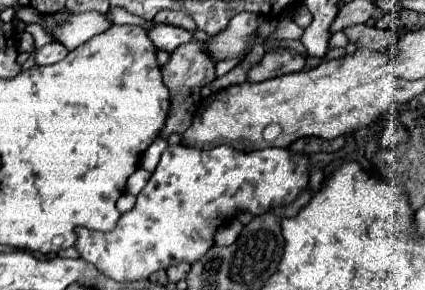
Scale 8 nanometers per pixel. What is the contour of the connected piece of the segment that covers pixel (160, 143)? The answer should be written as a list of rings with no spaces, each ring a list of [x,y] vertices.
[[[158,137],[148,149],[146,149],[146,153],[144,153],[144,159],[142,159],[142,167],[146,169],[146,171],[154,171],[156,169],[156,165],[158,165],[158,161],[160,161],[160,155],[162,155],[162,151],[168,147],[168,139],[162,139],[162,137]]]

